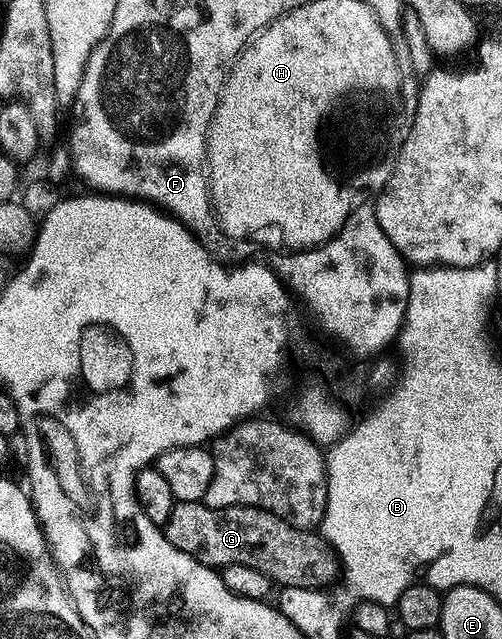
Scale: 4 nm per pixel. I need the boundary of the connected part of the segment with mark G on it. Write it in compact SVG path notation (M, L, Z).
M175 502L161 531L173 548L201 564L212 568L246 564L248 568L257 568L257 572L265 572L272 583L283 588L323 588L337 574L332 555L324 549L318 537L314 538L314 533L298 530L273 516L270 510L259 510L255 506L214 510L202 502Z

